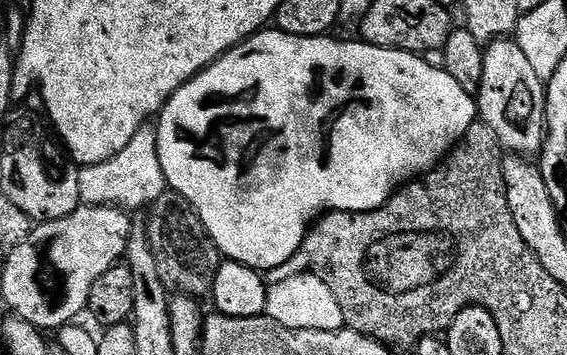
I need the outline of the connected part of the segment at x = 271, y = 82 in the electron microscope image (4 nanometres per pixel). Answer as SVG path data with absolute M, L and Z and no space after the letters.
M277 30L254 33L203 70L172 94L156 120L160 166L169 191L179 192L196 210L212 242L226 260L235 260L249 268L278 268L303 251L306 233L328 212L371 212L389 202L403 184L417 180L438 167L479 119L475 97L452 78L446 69L429 64L429 59L412 52L381 48L355 40L333 40L333 35L293 36Z

